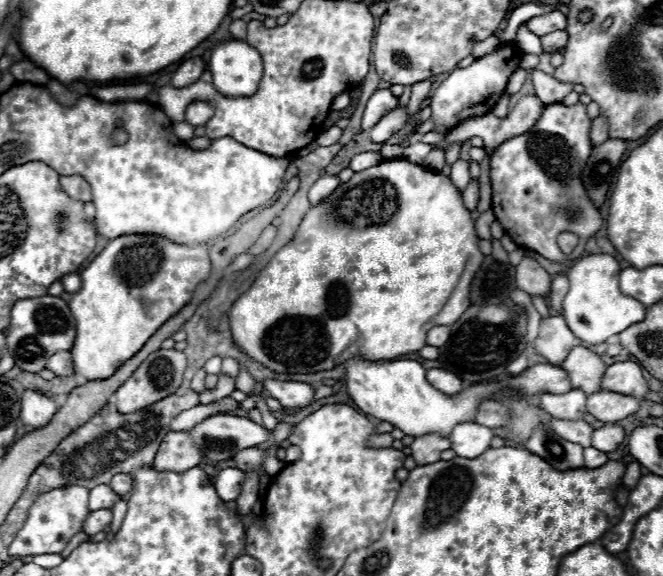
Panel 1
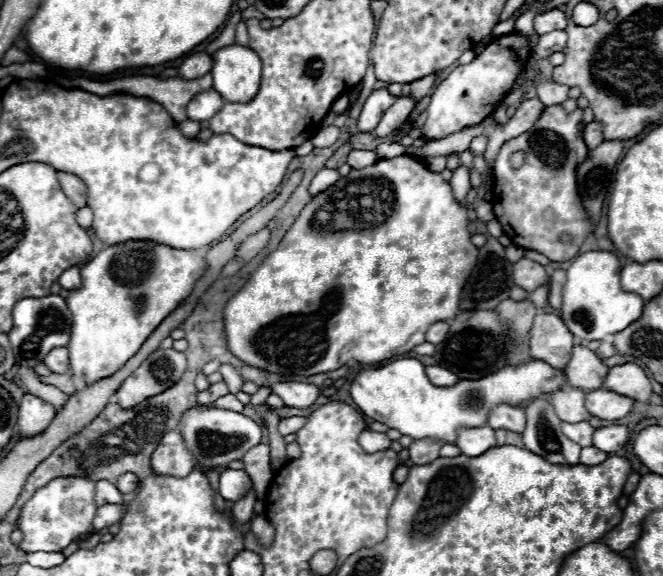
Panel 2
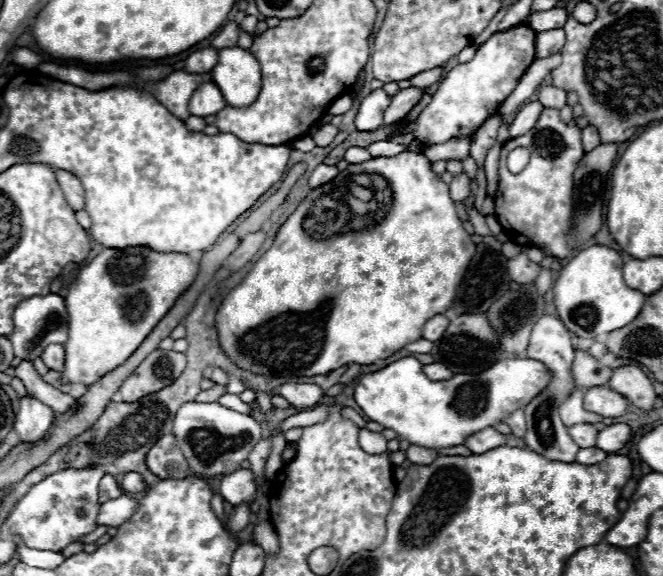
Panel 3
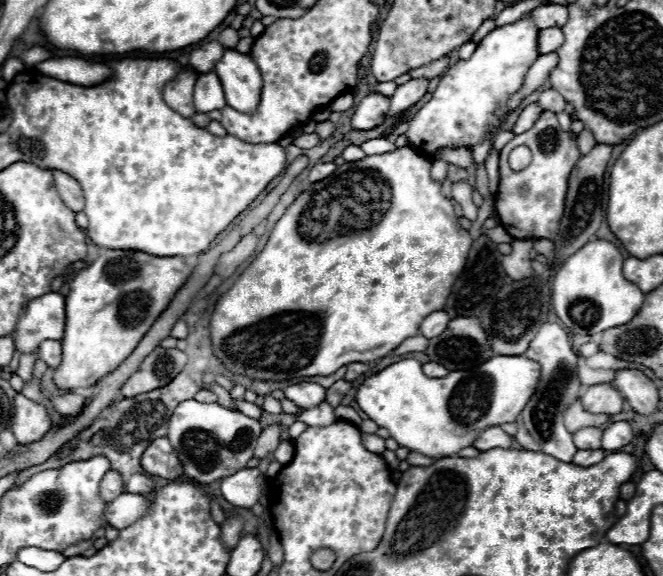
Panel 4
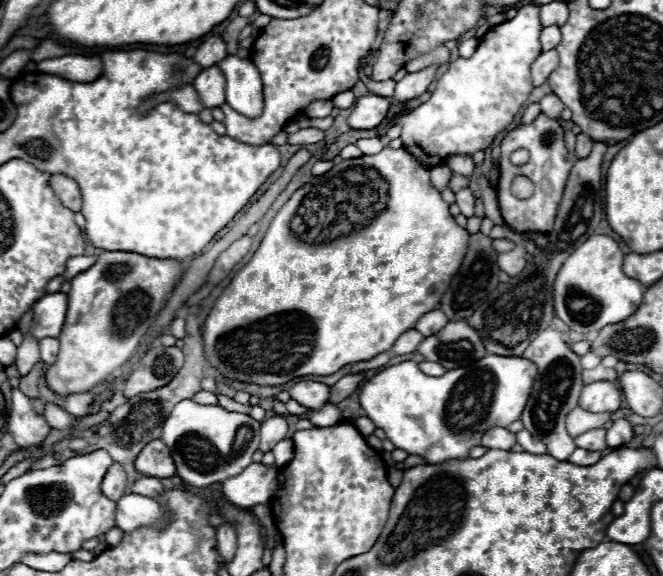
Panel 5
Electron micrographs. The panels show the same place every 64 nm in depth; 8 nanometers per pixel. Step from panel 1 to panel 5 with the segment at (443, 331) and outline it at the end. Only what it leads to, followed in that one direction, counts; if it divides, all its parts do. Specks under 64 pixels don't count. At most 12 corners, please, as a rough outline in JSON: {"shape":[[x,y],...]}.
{"shape":[[430,310],[416,322],[424,336],[440,332],[448,324],[442,310]]}

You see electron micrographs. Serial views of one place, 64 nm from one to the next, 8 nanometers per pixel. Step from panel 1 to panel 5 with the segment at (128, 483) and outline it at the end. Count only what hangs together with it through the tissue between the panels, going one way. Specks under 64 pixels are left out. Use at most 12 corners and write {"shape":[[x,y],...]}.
{"shape":[[142,476],[132,492],[156,498],[164,492],[158,478]]}

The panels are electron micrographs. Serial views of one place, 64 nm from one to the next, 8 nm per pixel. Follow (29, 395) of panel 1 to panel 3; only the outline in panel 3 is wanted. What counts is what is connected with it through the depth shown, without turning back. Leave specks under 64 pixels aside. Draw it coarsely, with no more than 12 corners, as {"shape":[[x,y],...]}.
{"shape":[[36,398],[18,404],[14,430],[22,442],[48,432],[54,410]]}

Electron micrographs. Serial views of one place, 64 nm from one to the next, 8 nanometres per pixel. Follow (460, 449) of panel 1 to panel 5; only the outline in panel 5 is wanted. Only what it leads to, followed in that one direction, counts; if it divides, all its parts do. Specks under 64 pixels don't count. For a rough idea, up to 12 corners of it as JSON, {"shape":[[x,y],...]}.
{"shape":[[506,428],[484,432],[480,446],[510,450],[516,436]]}

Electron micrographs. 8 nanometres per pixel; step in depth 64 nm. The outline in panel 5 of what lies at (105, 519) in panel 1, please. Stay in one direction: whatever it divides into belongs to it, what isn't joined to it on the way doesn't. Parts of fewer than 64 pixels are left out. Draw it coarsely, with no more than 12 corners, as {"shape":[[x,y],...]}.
{"shape":[[124,494],[116,500],[116,528],[158,526],[164,510],[154,498]]}

